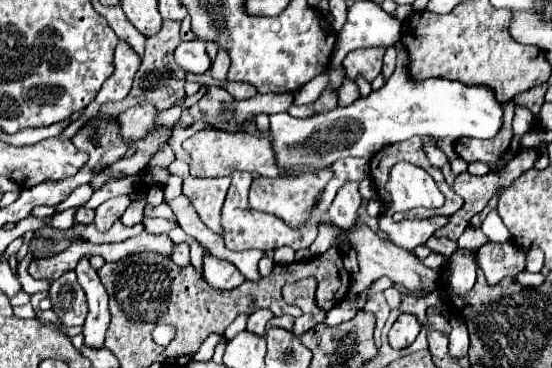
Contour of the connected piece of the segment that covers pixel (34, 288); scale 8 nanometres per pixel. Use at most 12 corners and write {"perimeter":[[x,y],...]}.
{"perimeter":[[29,257],[19,263],[17,275],[25,293],[43,293],[51,279],[33,279],[27,271]]}

